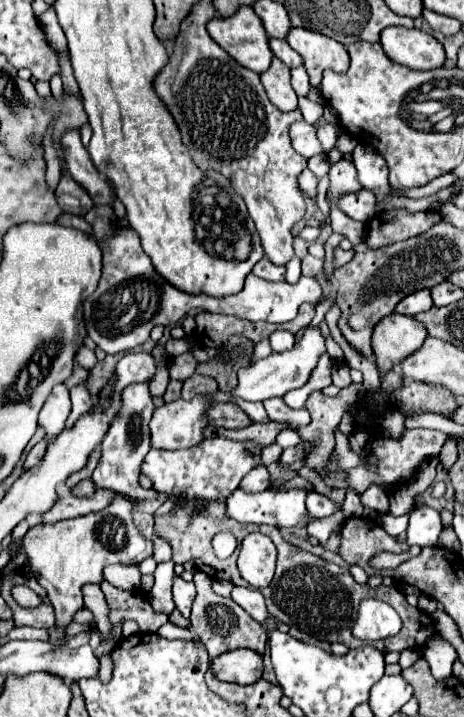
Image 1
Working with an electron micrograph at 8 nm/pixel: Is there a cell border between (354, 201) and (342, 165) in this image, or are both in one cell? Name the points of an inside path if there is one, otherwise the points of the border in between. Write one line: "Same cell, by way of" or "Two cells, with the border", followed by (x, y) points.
Two cells, with the border (336, 205), (336, 201), (344, 193), (359, 191), (362, 187)

